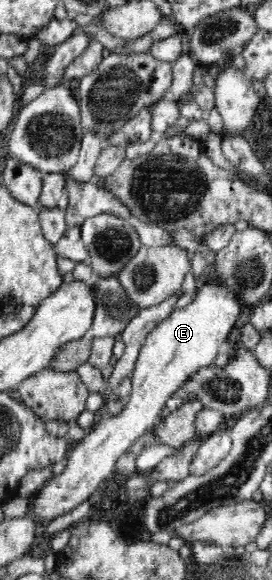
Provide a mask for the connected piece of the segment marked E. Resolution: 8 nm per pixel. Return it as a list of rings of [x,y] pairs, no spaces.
[[[205,284],[198,286],[198,291],[194,300],[187,304],[184,308],[177,308],[173,313],[160,321],[147,335],[143,347],[141,347],[134,372],[131,373],[132,391],[130,400],[127,405],[119,411],[117,415],[105,418],[105,421],[100,421],[97,425],[87,431],[82,440],[77,446],[67,455],[67,467],[57,475],[54,475],[46,486],[39,487],[36,493],[30,498],[29,506],[27,507],[27,518],[31,518],[31,522],[43,525],[69,513],[84,501],[92,501],[96,498],[99,483],[105,482],[107,477],[116,469],[118,459],[123,457],[133,443],[137,442],[149,429],[151,425],[157,421],[161,411],[166,407],[167,399],[173,393],[178,391],[179,385],[185,383],[191,375],[195,374],[201,367],[212,365],[217,358],[227,348],[227,337],[231,333],[231,329],[235,327],[242,306],[237,300],[237,296],[233,294],[233,290],[229,290],[227,286],[221,284]]]

